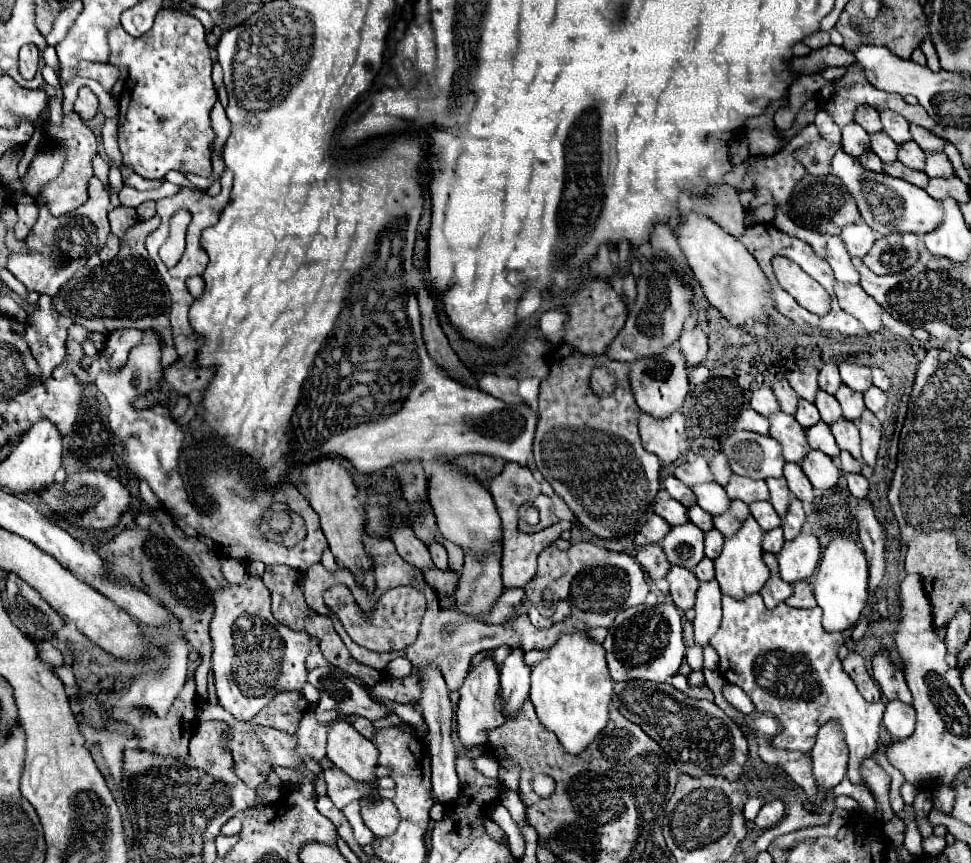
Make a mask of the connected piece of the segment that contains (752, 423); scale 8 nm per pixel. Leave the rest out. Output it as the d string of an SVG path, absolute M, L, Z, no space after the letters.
M746 408L736 420L736 430L748 430L748 432L756 432L756 434L768 436L768 418L760 416L752 408Z

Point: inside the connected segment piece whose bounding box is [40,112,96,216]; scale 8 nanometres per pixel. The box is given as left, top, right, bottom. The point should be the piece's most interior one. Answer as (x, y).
(65, 193)

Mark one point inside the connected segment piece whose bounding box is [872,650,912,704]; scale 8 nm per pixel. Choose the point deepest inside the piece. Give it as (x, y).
(890, 678)

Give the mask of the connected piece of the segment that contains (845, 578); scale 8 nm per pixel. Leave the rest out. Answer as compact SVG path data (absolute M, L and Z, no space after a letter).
M838 536L824 550L814 574L814 598L824 612L824 630L844 632L856 626L868 598L868 562L862 548L852 538Z

